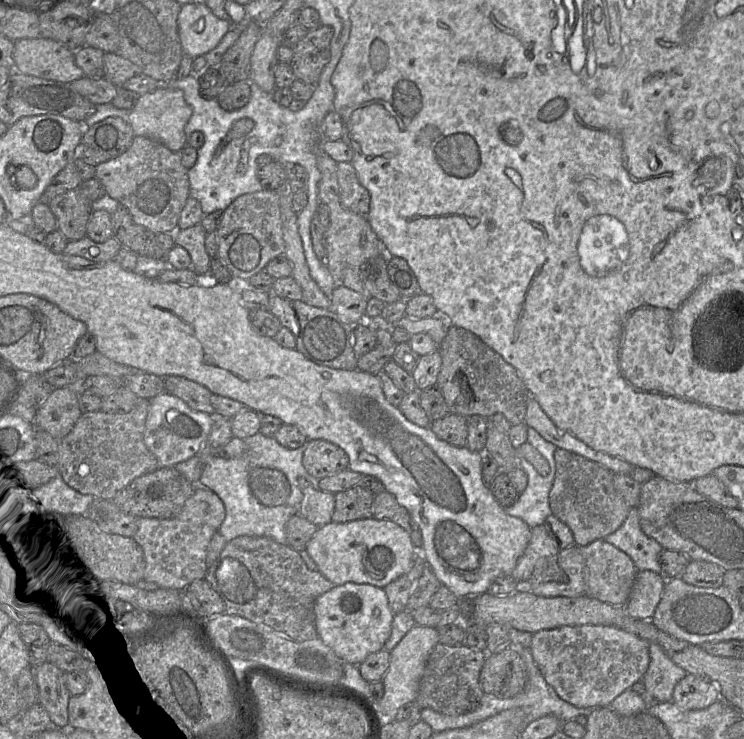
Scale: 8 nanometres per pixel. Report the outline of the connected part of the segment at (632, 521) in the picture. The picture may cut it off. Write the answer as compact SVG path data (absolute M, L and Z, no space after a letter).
M631 508L623 524L604 540L627 554L638 571L650 570L663 575L659 556L664 548L642 531L636 508Z

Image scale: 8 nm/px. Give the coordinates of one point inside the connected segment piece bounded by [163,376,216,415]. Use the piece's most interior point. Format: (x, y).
(197, 397)

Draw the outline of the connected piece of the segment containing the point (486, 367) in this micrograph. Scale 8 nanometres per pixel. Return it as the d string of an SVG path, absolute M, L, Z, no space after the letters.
M449 325L438 351L442 364L436 387L442 393L449 413L484 418L501 413L511 425L525 423L529 391L516 369L499 353L471 331L455 325Z

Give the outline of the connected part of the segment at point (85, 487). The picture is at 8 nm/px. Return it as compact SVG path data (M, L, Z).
M140 400L128 413L105 413L101 410L82 413L72 430L59 440L56 467L63 481L83 495L112 500L115 494L135 478L154 472L159 465L143 440L144 426L149 409L149 400Z

